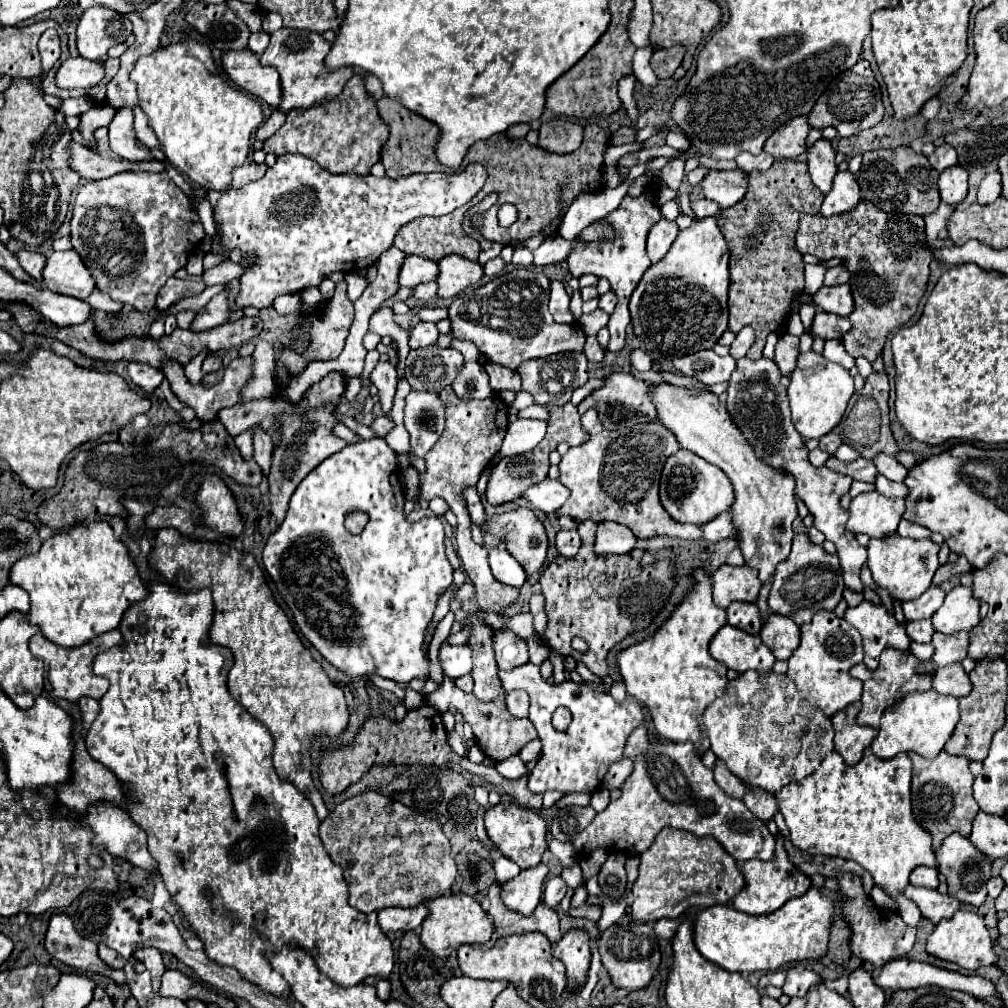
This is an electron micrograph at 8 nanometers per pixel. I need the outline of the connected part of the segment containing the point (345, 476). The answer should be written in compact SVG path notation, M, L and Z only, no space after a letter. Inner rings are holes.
M375 437L359 441L327 457L299 483L291 497L285 521L269 535L263 547L263 565L275 581L283 601L293 611L297 627L333 667L349 677L379 675L397 683L429 679L431 659L423 651L423 643L439 595L453 581L453 567L445 557L443 523L438 517L407 522L403 503L405 495L399 481L395 451L385 439ZM351 511L369 515L369 521L359 535L353 535L343 527L343 519Z

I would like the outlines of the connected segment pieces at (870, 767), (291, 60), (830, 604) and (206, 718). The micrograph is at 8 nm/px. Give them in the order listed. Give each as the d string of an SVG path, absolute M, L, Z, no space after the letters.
M869 749L863 753L863 759L857 765L847 765L839 753L827 755L817 771L807 775L803 781L795 785L787 785L779 791L779 811L785 817L789 827L789 841L803 853L809 855L829 855L829 857L843 857L857 861L863 865L873 881L885 887L899 907L901 919L909 927L917 927L921 921L919 907L901 897L903 887L909 885L909 875L917 865L931 865L935 867L935 855L931 845L931 835L919 827L913 817L911 809L911 759L907 753L899 753L891 759L879 759Z
M279 29L271 35L269 47L261 55L261 65L271 65L279 71L281 77L281 103L279 111L287 113L289 109L309 109L325 99L337 97L343 91L343 85L353 77L351 67L341 67L337 71L327 71L323 65L325 55L329 53L331 43L327 43L319 33L299 31L299 29Z
M795 533L791 555L779 563L775 571L773 587L769 593L769 609L793 619L797 625L803 625L811 621L815 611L833 611L843 599L843 589L845 583L837 555L829 555L821 545L811 543L807 533Z
M151 583L147 587L147 597L139 603L135 603L121 619L119 623L119 631L123 635L123 643L111 647L109 651L103 651L101 655L95 657L93 661L93 673L101 675L105 679L109 679L109 691L99 699L101 711L97 715L97 719L93 721L89 733L85 735L85 747L89 751L89 755L107 765L127 787L129 795L131 795L131 803L127 807L131 819L147 833L147 843L149 843L149 853L151 857L157 861L157 871L167 887L167 891L171 893L173 901L181 907L181 911L185 913L191 929L199 935L199 939L205 945L205 953L211 961L219 963L221 967L233 967L239 973L243 973L243 979L249 979L249 983L255 983L259 989L271 993L271 995L279 995L279 999L287 999L291 1001L291 991L287 987L287 983L283 979L271 979L271 963L269 963L269 953L279 951L285 945L293 945L293 947L301 947L303 951L307 951L321 973L325 973L333 983L343 985L343 987L351 987L361 983L365 977L381 977L387 979L389 973L393 971L395 965L395 957L393 957L393 947L391 941L385 937L385 933L381 931L379 923L377 923L377 913L361 913L353 907L349 907L347 903L347 883L343 879L343 871L339 869L339 865L335 865L331 861L331 857L327 855L327 851L321 845L319 839L319 819L317 813L313 809L313 805L307 801L307 797L303 793L299 793L291 783L285 783L283 787L283 807L277 803L261 803L255 805L247 819L241 821L235 815L233 809L233 801L231 805L227 805L227 779L225 779L225 767L273 767L273 735L269 735L267 727L263 727L257 719L253 719L247 711L243 711L243 707L229 695L227 691L227 673L233 665L233 655L227 647L215 645L209 639L209 625L213 621L213 599L211 599L211 591L209 589L199 589L199 591L191 591L191 593L181 593L179 589L167 585L167 583Z

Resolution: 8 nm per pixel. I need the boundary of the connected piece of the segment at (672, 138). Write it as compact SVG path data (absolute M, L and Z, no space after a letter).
M669 131L667 133L667 145L675 147L675 149L689 149L691 147L687 137L683 133L679 133L679 131Z

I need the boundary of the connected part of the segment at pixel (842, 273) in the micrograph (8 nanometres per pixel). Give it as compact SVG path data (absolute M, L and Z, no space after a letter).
M833 267L833 269L827 269L823 285L841 285L847 281L849 281L849 273L843 267Z

